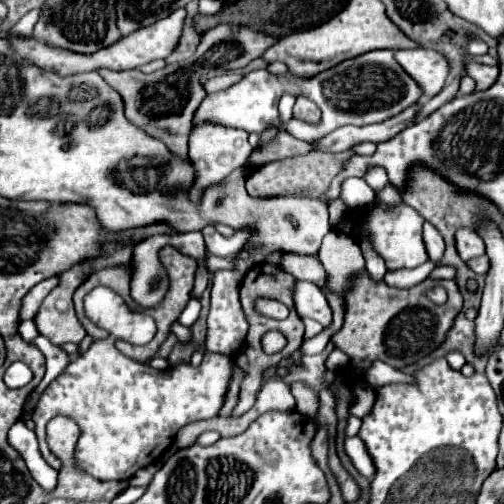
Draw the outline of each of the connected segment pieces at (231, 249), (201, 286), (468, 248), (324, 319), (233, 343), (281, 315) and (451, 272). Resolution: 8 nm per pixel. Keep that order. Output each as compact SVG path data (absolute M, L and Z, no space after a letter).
M213 225L203 228L203 238L207 251L219 257L230 257L242 249L250 231L236 231L231 237L222 236Z
M198 266L193 285L193 297L198 297L198 299L200 299L199 295L201 295L202 292L207 288L208 280L209 275L207 269L205 267Z
M467 227L459 229L457 237L455 237L455 243L457 243L457 253L463 261L485 253L485 243L473 229L467 229Z
M295 281L293 287L293 305L299 317L311 317L323 327L331 325L331 307L325 301L323 291L309 281Z
M231 269L215 271L213 289L211 289L211 313L207 319L207 341L205 341L207 351L233 355L241 347L247 335L249 325L245 321L245 315L239 303L239 283L241 283L241 277L237 271L231 271Z
M257 297L253 307L259 315L271 317L271 319L285 319L289 315L289 309L283 303L279 303L275 299L267 299L267 297Z
M437 265L429 275L429 279L453 279L453 277L455 277L455 269L449 265Z

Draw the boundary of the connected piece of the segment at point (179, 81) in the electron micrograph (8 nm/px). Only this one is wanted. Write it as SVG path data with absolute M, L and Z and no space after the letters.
M193 55L183 63L169 63L151 75L145 75L137 69L135 71L101 69L99 73L113 89L117 89L117 93L121 93L123 105L125 105L125 117L129 117L133 125L137 125L151 137L157 137L159 141L163 141L171 149L173 155L187 159L191 119L193 119L195 109L207 95L201 83L201 75L203 71L205 73L213 71L209 69L209 65L211 65L209 59L201 59Z

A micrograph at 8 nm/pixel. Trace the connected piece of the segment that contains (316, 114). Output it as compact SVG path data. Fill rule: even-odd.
M297 97L293 107L293 117L309 121L309 123L317 123L321 119L321 109L317 109L313 101L307 101L307 97Z

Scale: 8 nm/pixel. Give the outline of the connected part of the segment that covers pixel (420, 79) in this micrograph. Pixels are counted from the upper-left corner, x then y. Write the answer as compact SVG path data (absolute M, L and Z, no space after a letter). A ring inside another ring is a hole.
M407 49L407 51L395 51L395 61L421 85L421 91L425 97L435 97L447 79L447 59L435 51L427 49Z

